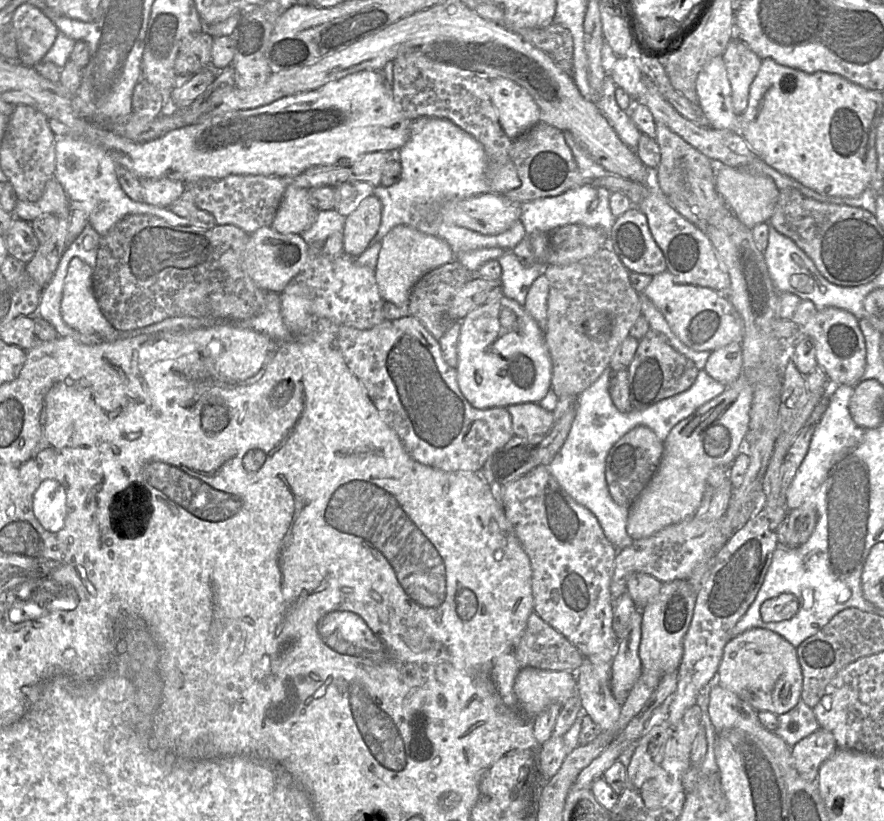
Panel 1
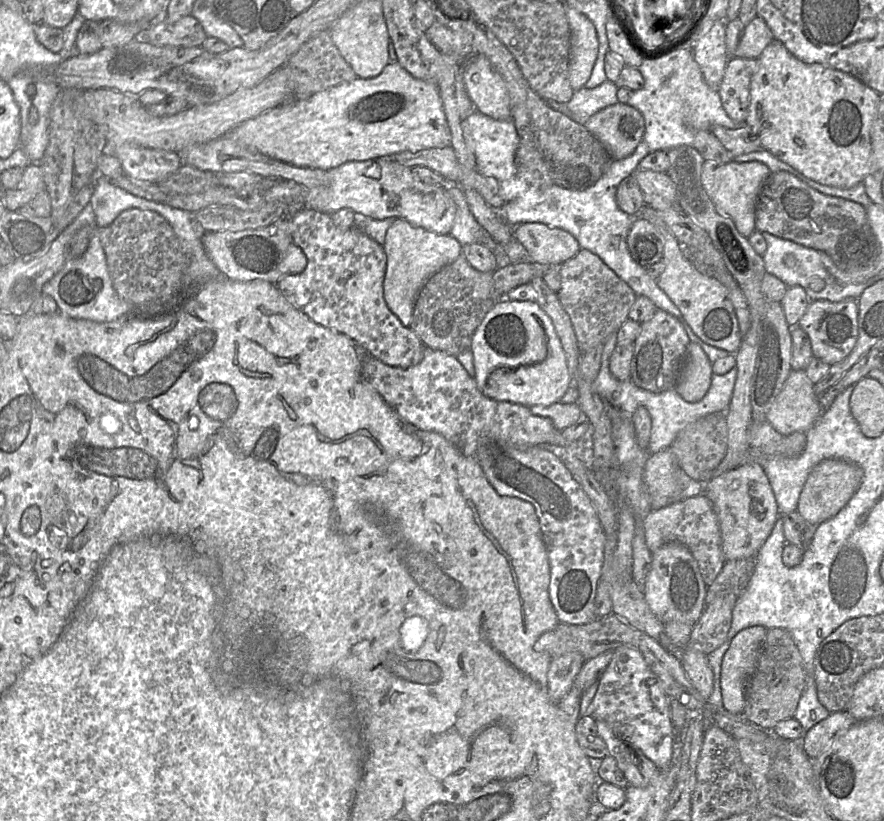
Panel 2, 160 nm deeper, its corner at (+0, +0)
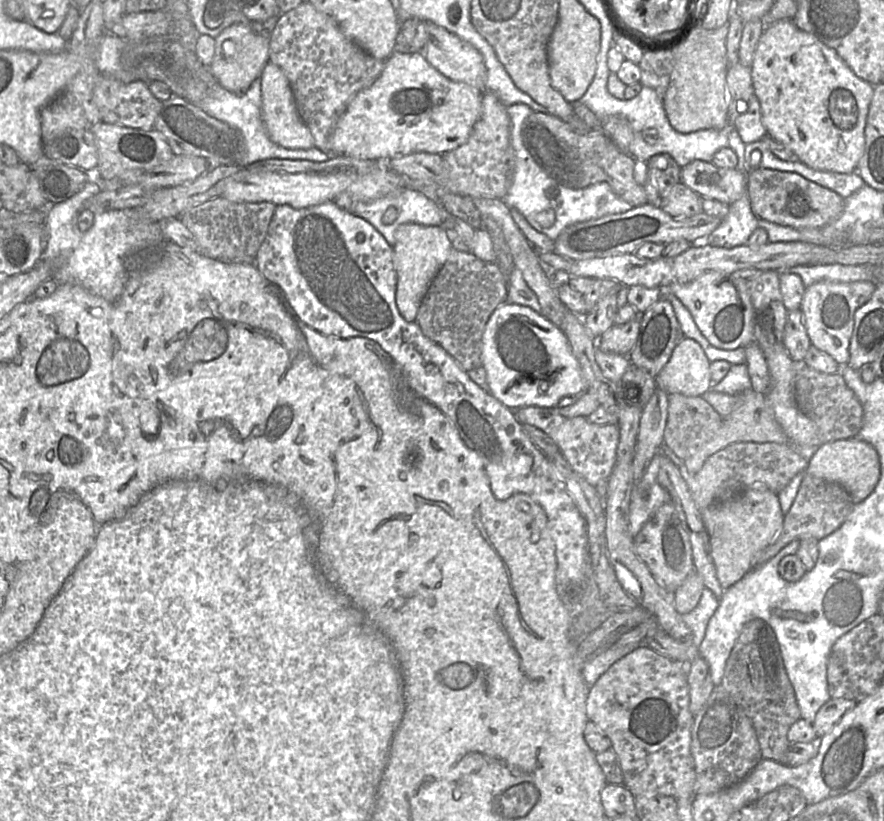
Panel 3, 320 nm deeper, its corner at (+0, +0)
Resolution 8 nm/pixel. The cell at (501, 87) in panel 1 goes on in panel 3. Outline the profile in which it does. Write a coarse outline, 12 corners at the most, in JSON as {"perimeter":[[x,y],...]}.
{"perimeter":[[427,22],[422,54],[450,80],[486,92],[483,56]]}

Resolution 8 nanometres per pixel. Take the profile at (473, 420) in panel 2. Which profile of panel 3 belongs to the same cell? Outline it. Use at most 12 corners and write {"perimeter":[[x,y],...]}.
{"perimeter":[[551,408],[514,411],[552,438],[592,486],[616,463],[618,424],[568,418]]}

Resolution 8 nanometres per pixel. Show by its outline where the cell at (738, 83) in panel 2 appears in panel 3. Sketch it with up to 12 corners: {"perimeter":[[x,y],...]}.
{"perimeter":[[756,96],[739,101],[732,129],[744,144],[767,135]]}

